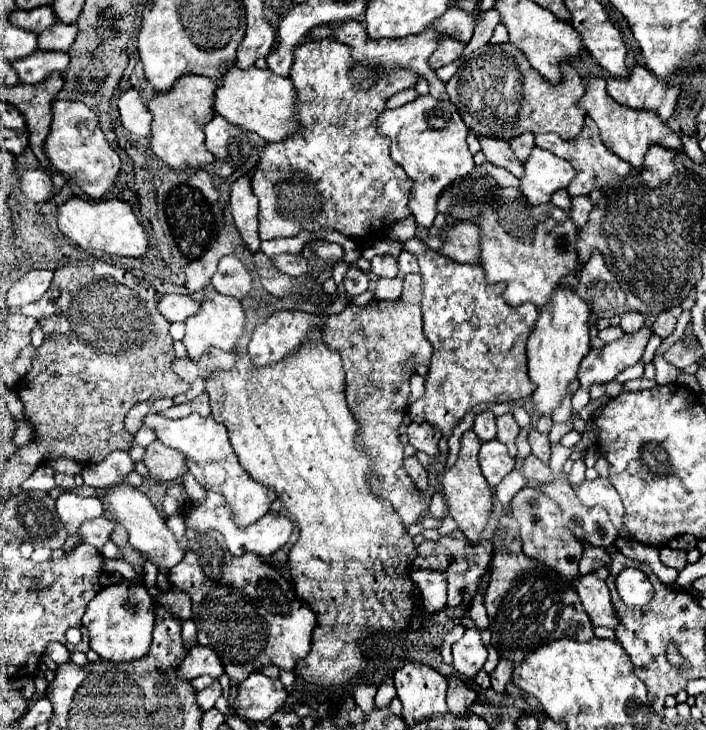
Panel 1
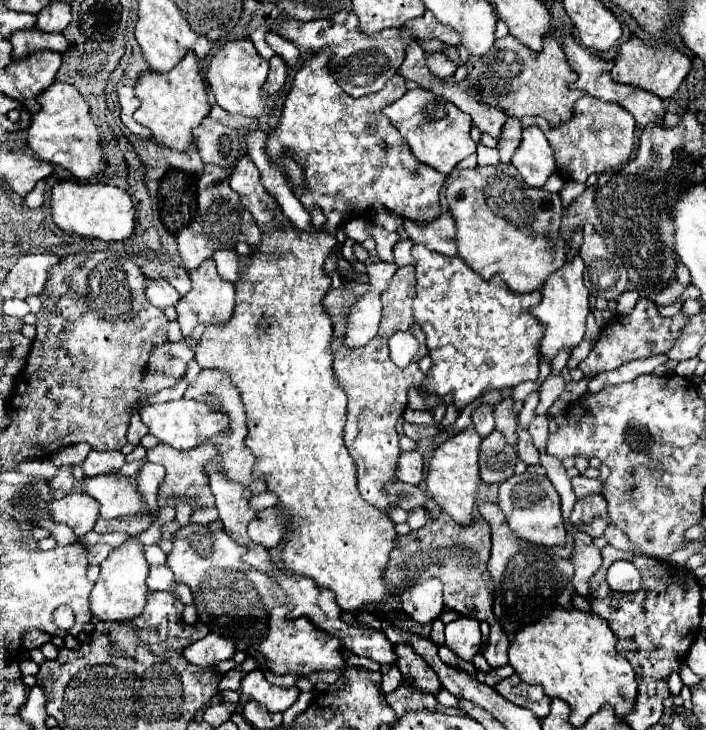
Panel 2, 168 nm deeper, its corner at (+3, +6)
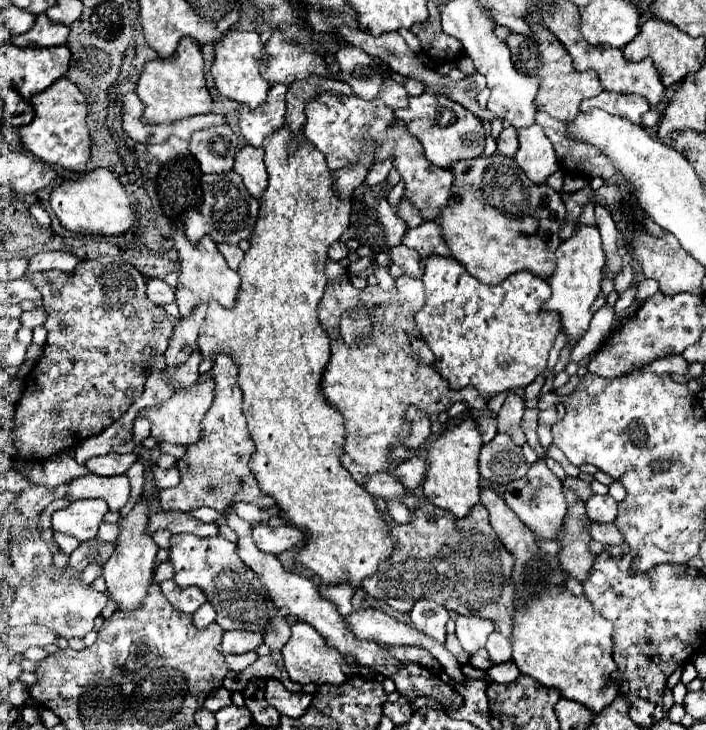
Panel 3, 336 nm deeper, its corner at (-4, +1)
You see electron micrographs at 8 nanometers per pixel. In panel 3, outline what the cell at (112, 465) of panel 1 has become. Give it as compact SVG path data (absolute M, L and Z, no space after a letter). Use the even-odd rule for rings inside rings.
M132 451L132 453L108 453L108 455L102 455L102 457L90 457L86 459L86 467L90 473L96 473L96 475L104 475L104 477L110 477L110 475L122 475L128 471L128 467L138 459L138 455Z

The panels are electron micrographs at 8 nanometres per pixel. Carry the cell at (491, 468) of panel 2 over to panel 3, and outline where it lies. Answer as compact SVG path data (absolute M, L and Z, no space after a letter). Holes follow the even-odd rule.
M498 433L480 451L480 475L492 483L506 485L510 481L522 479L526 471L528 465L522 449L504 433Z

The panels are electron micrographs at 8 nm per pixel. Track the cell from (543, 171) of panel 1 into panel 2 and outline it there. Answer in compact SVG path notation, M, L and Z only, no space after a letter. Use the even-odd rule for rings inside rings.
M537 126L523 130L521 146L511 158L511 164L519 170L521 178L533 188L543 188L547 178L557 170L553 150L545 134L537 130Z

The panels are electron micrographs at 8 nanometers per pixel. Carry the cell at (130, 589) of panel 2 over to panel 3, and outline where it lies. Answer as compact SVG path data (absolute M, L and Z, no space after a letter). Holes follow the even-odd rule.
M140 499L126 517L120 517L120 521L118 521L120 533L118 533L118 539L116 539L116 551L108 559L108 563L104 565L104 575L102 577L106 579L106 585L108 585L108 597L112 597L118 603L118 609L122 609L122 611L138 609L142 599L146 597L146 591L148 591L150 583L152 583L158 545L146 533L148 511L150 511L148 499Z

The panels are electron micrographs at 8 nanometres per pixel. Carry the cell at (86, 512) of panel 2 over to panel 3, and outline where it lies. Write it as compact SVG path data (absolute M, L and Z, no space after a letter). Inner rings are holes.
M82 499L70 503L52 515L54 531L76 537L80 543L90 541L98 533L98 525L106 515L108 505L104 499Z

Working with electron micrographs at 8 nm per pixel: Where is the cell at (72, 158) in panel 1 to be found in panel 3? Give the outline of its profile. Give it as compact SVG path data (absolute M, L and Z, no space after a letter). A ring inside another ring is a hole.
M62 77L42 93L36 93L32 97L32 107L34 119L28 125L18 127L24 147L50 165L60 165L70 171L84 171L90 157L90 133L86 127L86 97L80 93L80 89L72 85L68 77Z

